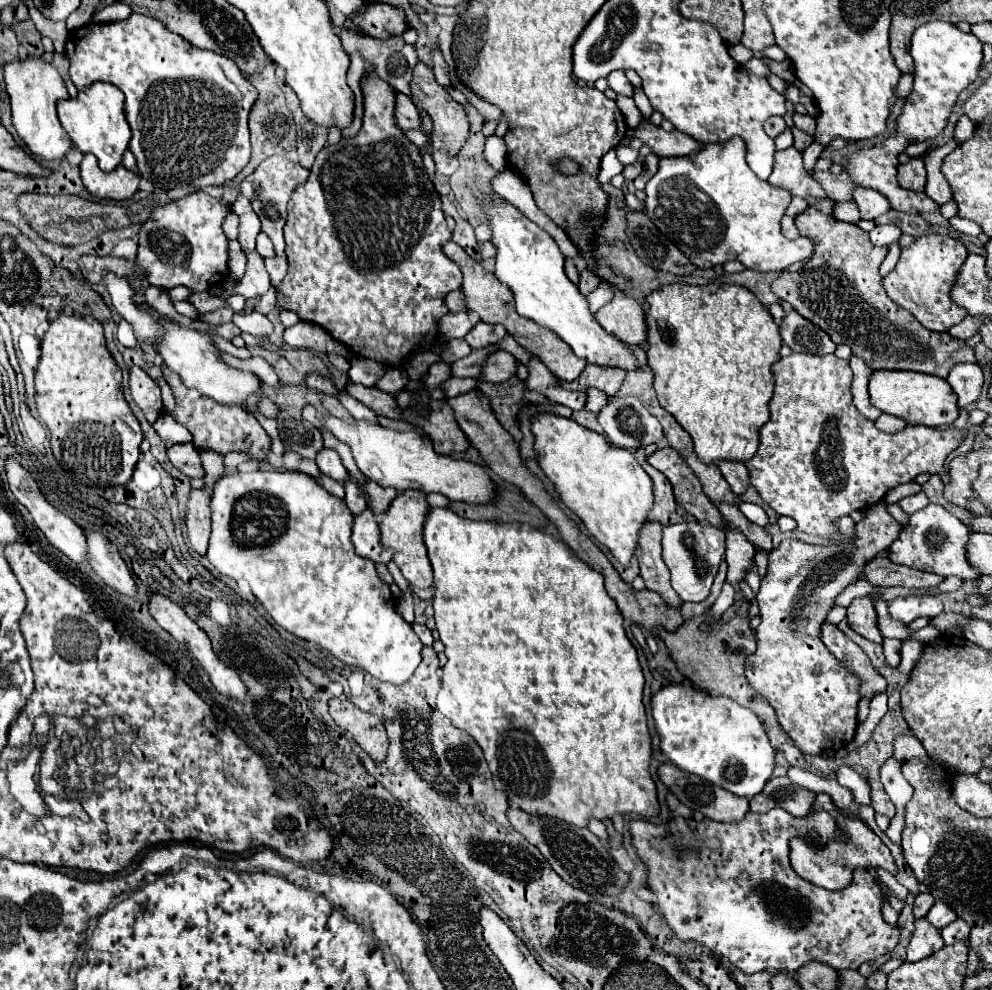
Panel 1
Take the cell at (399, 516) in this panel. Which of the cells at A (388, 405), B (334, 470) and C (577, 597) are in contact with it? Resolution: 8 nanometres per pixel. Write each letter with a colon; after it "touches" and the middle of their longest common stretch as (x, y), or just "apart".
A: apart
B: apart
C: touches (428, 556)

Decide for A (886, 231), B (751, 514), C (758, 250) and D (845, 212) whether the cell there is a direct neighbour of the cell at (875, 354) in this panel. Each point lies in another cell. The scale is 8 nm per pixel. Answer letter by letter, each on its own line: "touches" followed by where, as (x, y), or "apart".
A: touches (875, 244)
B: apart
C: touches (813, 244)
D: touches (843, 220)

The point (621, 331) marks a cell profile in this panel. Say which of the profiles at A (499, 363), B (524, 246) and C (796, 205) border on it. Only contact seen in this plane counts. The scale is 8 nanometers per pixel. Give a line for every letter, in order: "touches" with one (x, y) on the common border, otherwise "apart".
A: apart
B: touches (609, 332)
C: apart

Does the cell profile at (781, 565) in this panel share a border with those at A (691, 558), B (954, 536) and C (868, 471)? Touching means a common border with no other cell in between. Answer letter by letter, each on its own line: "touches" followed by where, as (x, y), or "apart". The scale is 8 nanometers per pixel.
A: apart
B: touches (894, 540)
C: touches (874, 504)

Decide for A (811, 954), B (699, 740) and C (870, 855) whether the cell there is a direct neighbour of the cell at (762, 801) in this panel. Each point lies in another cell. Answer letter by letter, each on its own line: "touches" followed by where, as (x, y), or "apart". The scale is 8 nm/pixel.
A: touches (781, 808)
B: touches (762, 789)
C: touches (813, 802)

